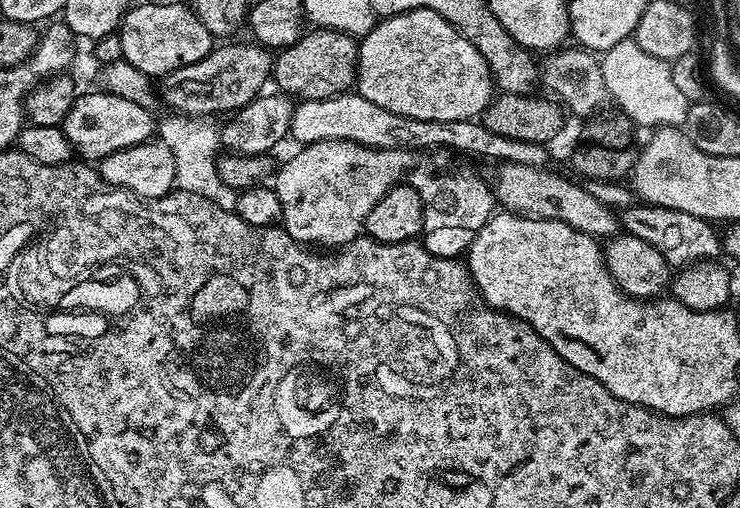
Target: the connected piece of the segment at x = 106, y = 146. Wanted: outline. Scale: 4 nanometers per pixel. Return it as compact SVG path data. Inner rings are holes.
M97 90L88 92L85 96L84 93L77 95L62 127L77 157L88 162L99 162L118 150L126 150L126 146L134 146L153 139L158 128L158 120L152 117L152 114L138 102L130 102L130 98Z

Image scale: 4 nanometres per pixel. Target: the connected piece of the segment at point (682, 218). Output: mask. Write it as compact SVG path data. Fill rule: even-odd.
M636 202L632 207L623 209L618 220L625 233L650 242L650 246L654 246L654 250L658 250L658 254L662 254L662 258L666 258L666 262L676 270L686 268L689 264L715 261L722 252L721 237L712 229L715 227L709 221L682 210Z

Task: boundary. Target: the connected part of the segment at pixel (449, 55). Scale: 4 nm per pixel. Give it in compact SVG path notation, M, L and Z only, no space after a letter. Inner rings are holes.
M419 8L397 16L383 17L362 37L356 54L355 91L366 102L382 106L394 114L402 114L419 120L437 120L445 124L455 120L476 120L494 98L492 75L486 66L486 58L440 12Z

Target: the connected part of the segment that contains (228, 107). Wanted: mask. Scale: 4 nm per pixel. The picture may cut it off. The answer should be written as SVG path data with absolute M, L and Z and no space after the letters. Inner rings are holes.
M228 42L225 48L220 46L213 47L210 54L206 54L206 58L202 58L202 62L194 62L190 66L182 66L178 70L174 70L168 76L163 77L158 92L164 95L166 103L172 107L171 111L176 114L183 114L185 117L191 118L214 118L219 112L232 114L237 109L244 108L257 96L265 91L264 83L269 83L272 74L273 53L263 46L257 46L255 43L248 44L232 44L236 42Z

